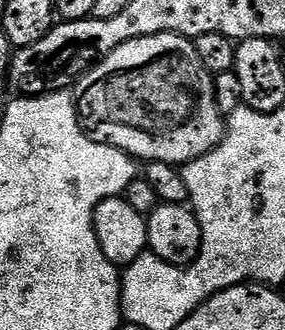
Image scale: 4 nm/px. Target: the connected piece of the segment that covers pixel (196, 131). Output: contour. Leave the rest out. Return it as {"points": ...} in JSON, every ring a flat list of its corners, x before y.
{"points":[[158,33,129,39,129,43,121,43,108,57,92,65,95,66,78,78,73,89,79,124,91,140,112,145,143,163,160,161,176,167,188,165,219,145,225,117,219,113,215,98,215,77,202,66,192,38]]}

